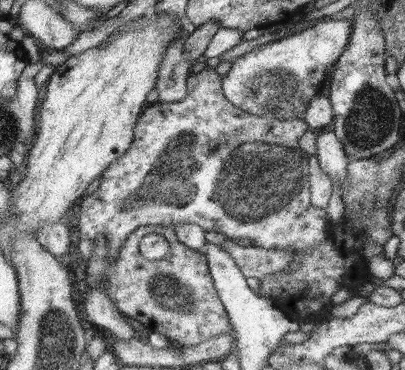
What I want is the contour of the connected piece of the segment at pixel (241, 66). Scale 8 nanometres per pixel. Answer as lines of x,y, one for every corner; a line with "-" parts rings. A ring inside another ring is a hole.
324,20
293,35
255,48
233,61
232,67
222,78
225,98
232,105
256,116
290,119
302,115
310,130
322,131
326,125
332,123
334,117
333,107
329,95
325,92
325,87
338,58
349,43
352,31
353,20

